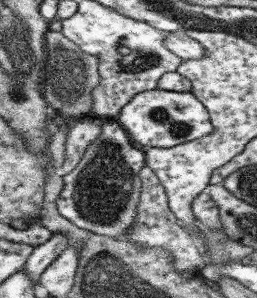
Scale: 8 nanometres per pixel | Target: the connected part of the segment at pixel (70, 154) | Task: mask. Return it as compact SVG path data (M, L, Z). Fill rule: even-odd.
M93 116L78 118L68 128L65 142L65 160L60 173L69 174L83 160L87 145L98 137L100 125Z

